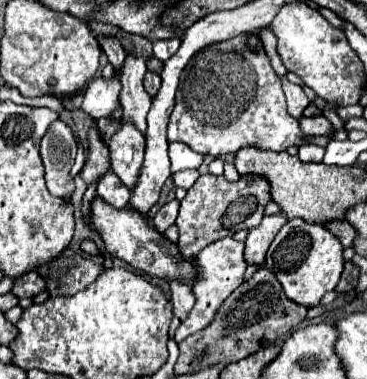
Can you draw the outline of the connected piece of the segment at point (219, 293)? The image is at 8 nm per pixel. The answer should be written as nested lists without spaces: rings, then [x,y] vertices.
[[[225,237],[225,239],[219,239],[211,245],[207,245],[199,255],[197,255],[197,263],[199,263],[199,279],[195,283],[191,283],[193,287],[193,293],[197,297],[197,303],[193,307],[193,311],[189,313],[189,317],[181,323],[181,327],[177,329],[175,333],[175,341],[181,343],[183,339],[187,339],[189,335],[205,329],[215,313],[217,313],[217,307],[231,295],[231,293],[241,285],[243,281],[243,273],[247,269],[247,263],[243,259],[243,243],[235,241],[233,237]]]

